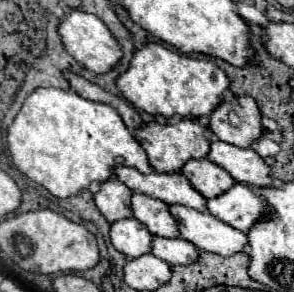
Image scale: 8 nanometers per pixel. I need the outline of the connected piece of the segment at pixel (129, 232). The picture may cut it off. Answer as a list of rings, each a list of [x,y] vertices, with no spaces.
[[[125,218],[111,224],[111,244],[127,258],[139,258],[151,252],[153,234],[139,220]]]

